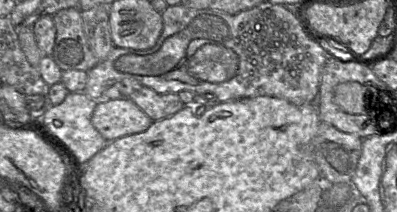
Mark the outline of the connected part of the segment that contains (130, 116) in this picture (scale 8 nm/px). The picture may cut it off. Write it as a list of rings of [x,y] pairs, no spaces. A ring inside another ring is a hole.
[[[128,97],[97,101],[91,122],[107,140],[146,131],[153,120]]]

